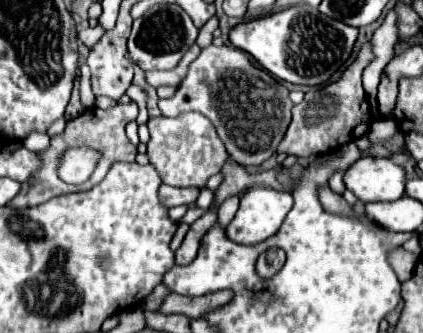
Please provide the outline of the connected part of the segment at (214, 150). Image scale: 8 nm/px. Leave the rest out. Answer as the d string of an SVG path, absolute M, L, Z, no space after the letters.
M185 112L175 118L157 116L157 118L149 118L147 126L151 134L151 140L147 144L149 162L159 170L161 180L165 184L181 186L181 188L187 186L205 188L207 180L213 174L221 172L221 166L227 160L227 152L213 124L209 124L209 120L203 114Z

